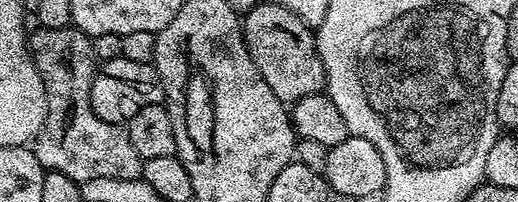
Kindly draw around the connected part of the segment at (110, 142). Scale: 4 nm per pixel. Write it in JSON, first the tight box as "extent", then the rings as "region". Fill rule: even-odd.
{"extent":[27,27,143,183],"region":[[[70,27],[34,29],[27,40],[33,64],[44,71],[45,93],[49,96],[45,122],[35,138],[35,152],[41,166],[78,183],[94,178],[140,178],[143,162],[135,147],[131,147],[128,132],[121,125],[99,119],[91,107],[91,83],[99,68],[93,54],[93,38],[82,29]]]}

